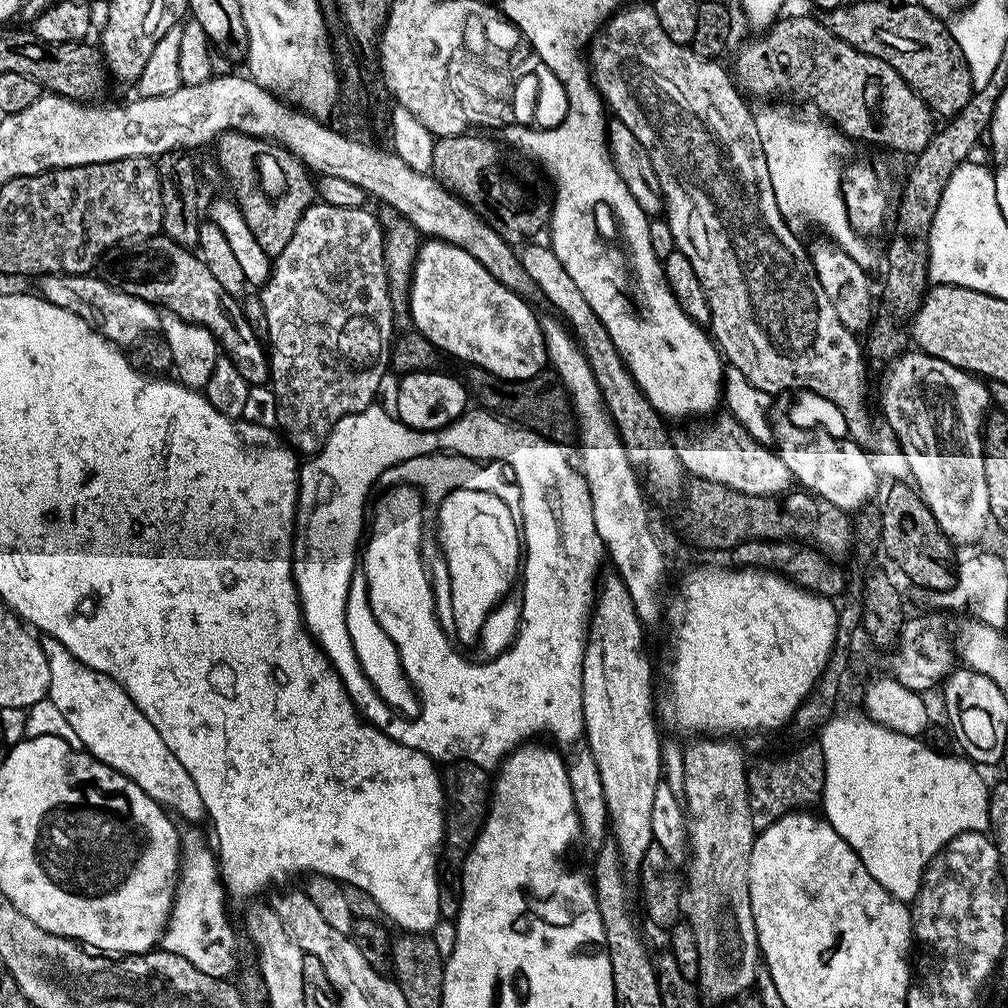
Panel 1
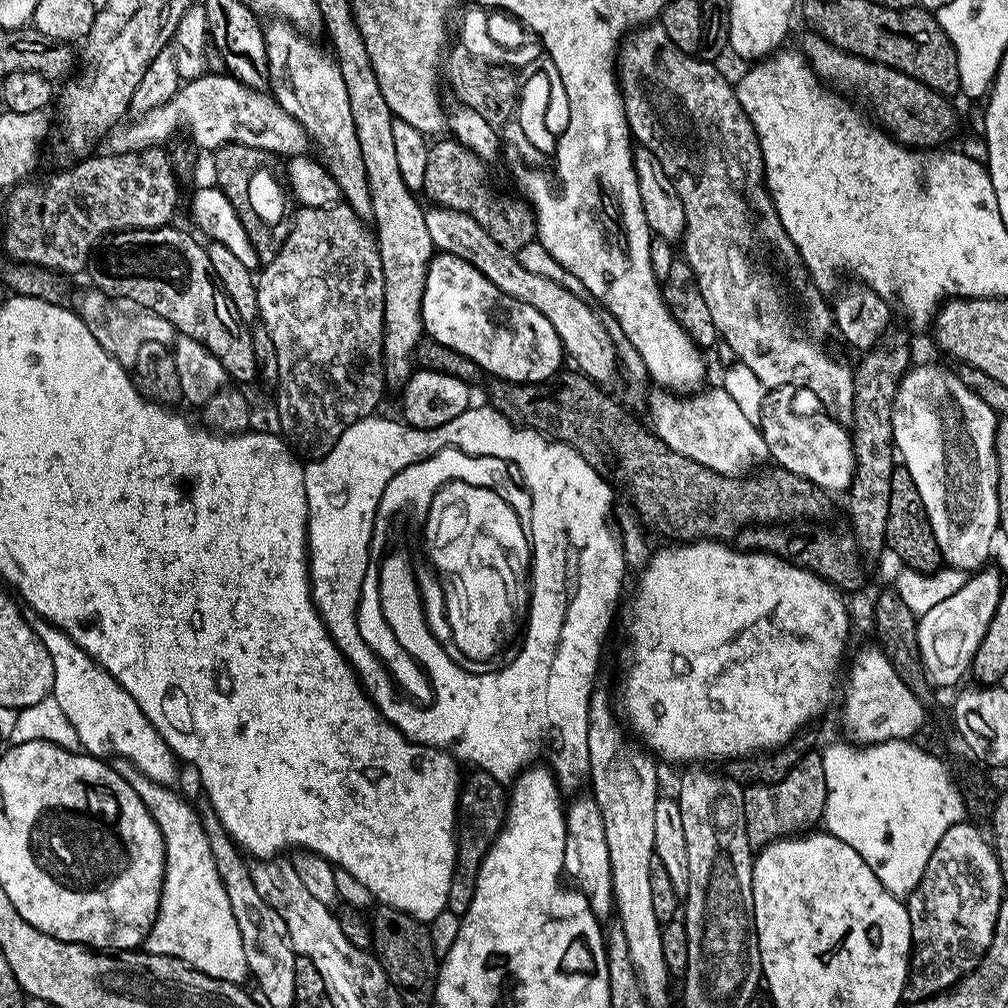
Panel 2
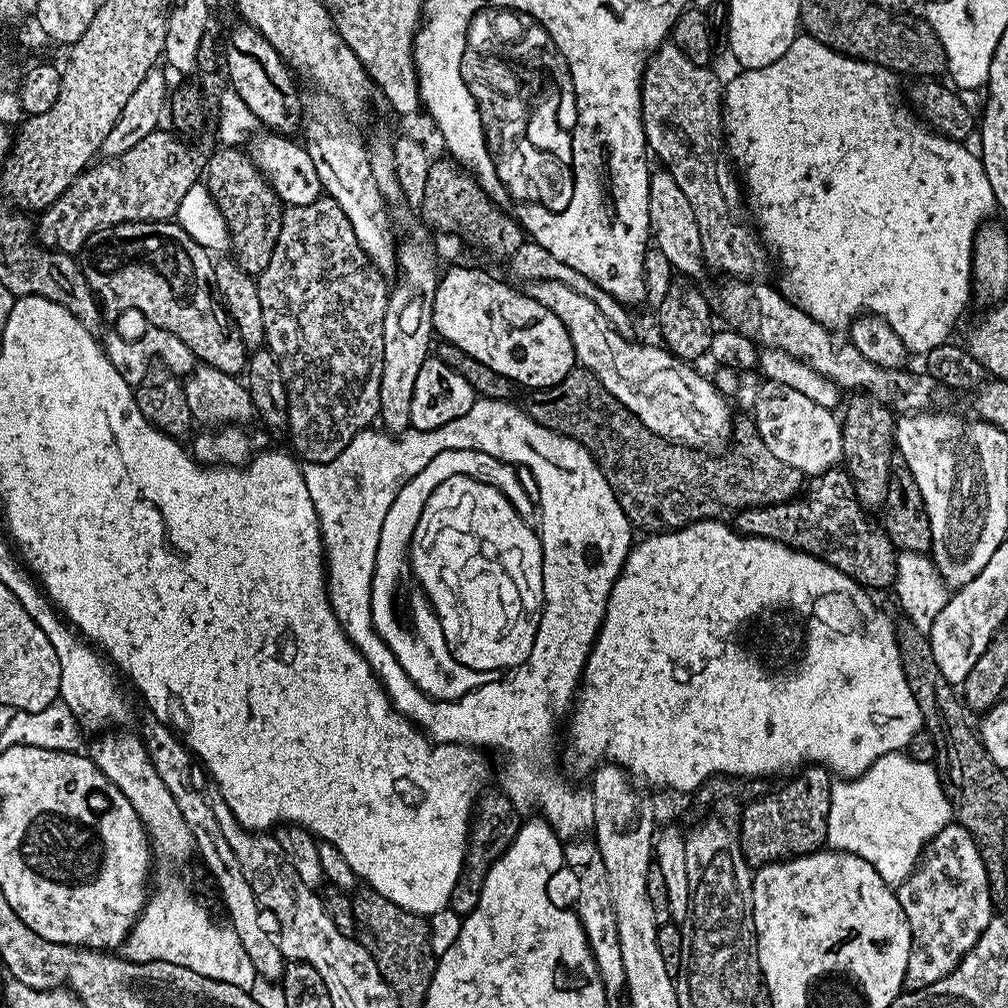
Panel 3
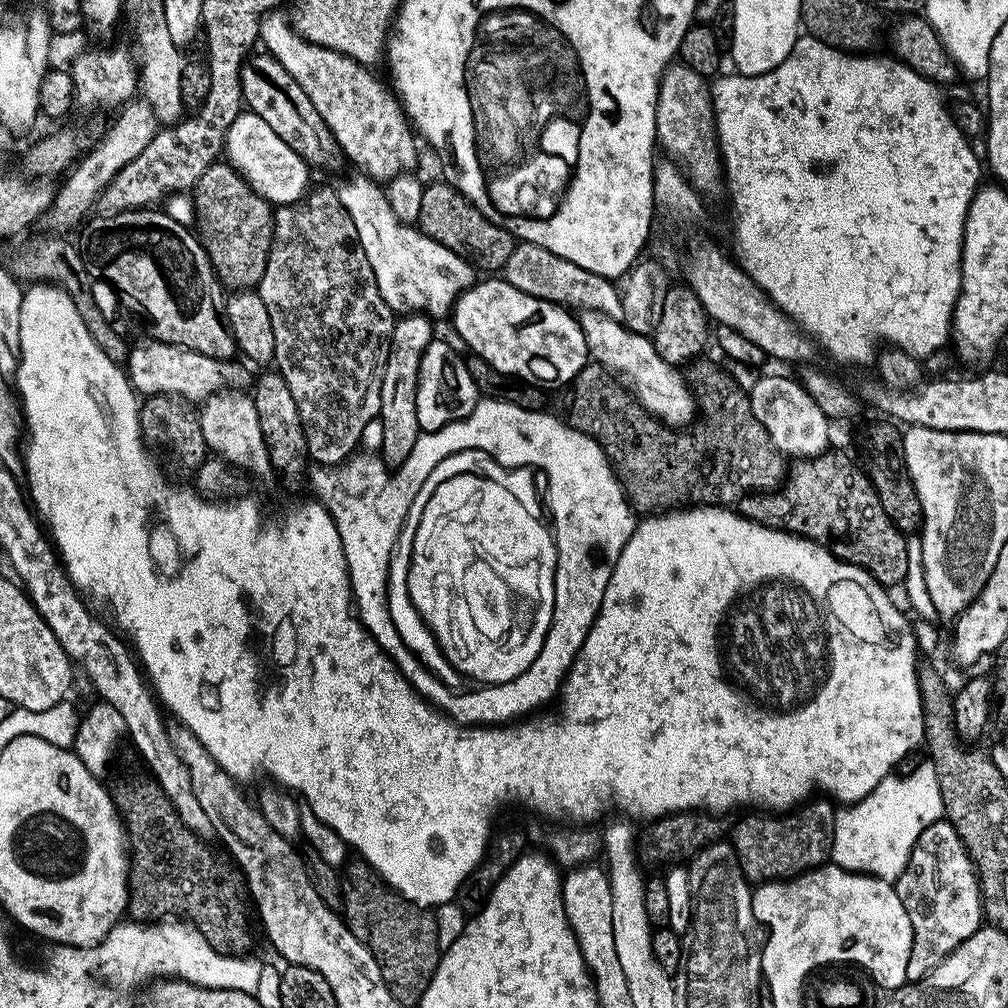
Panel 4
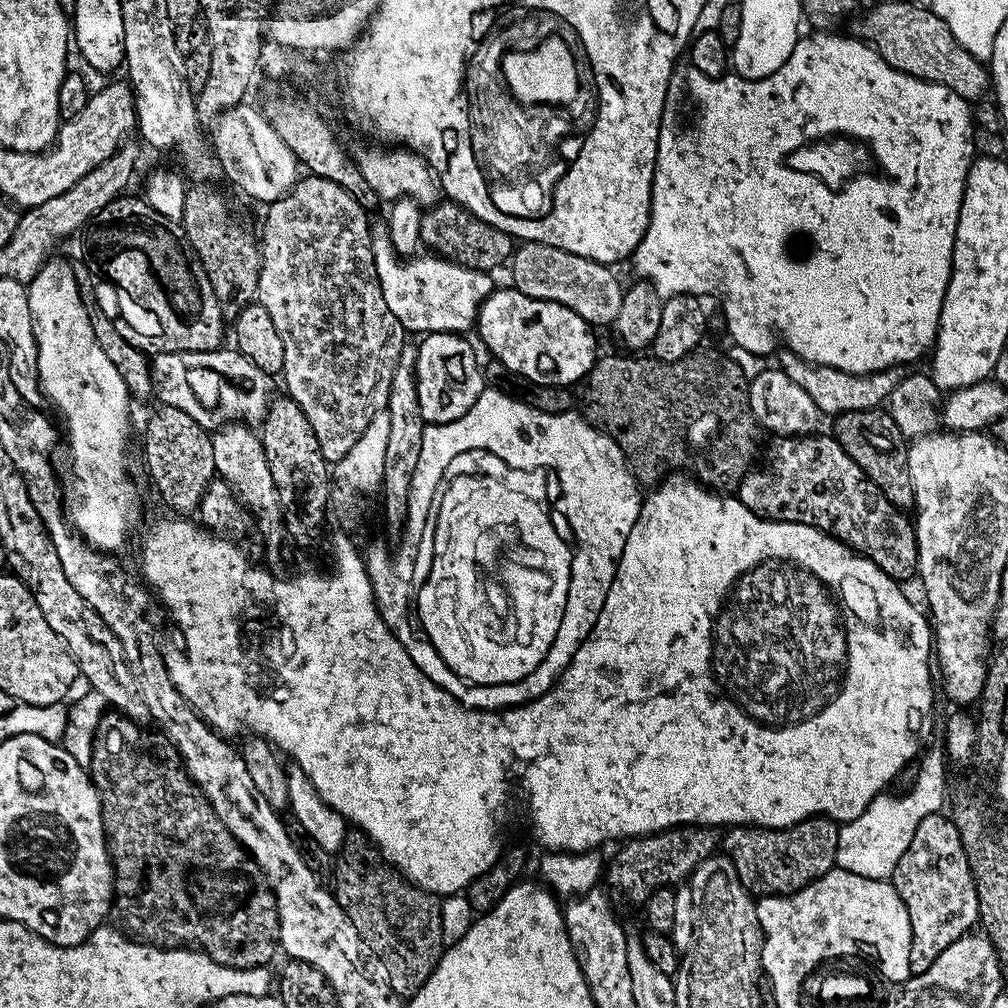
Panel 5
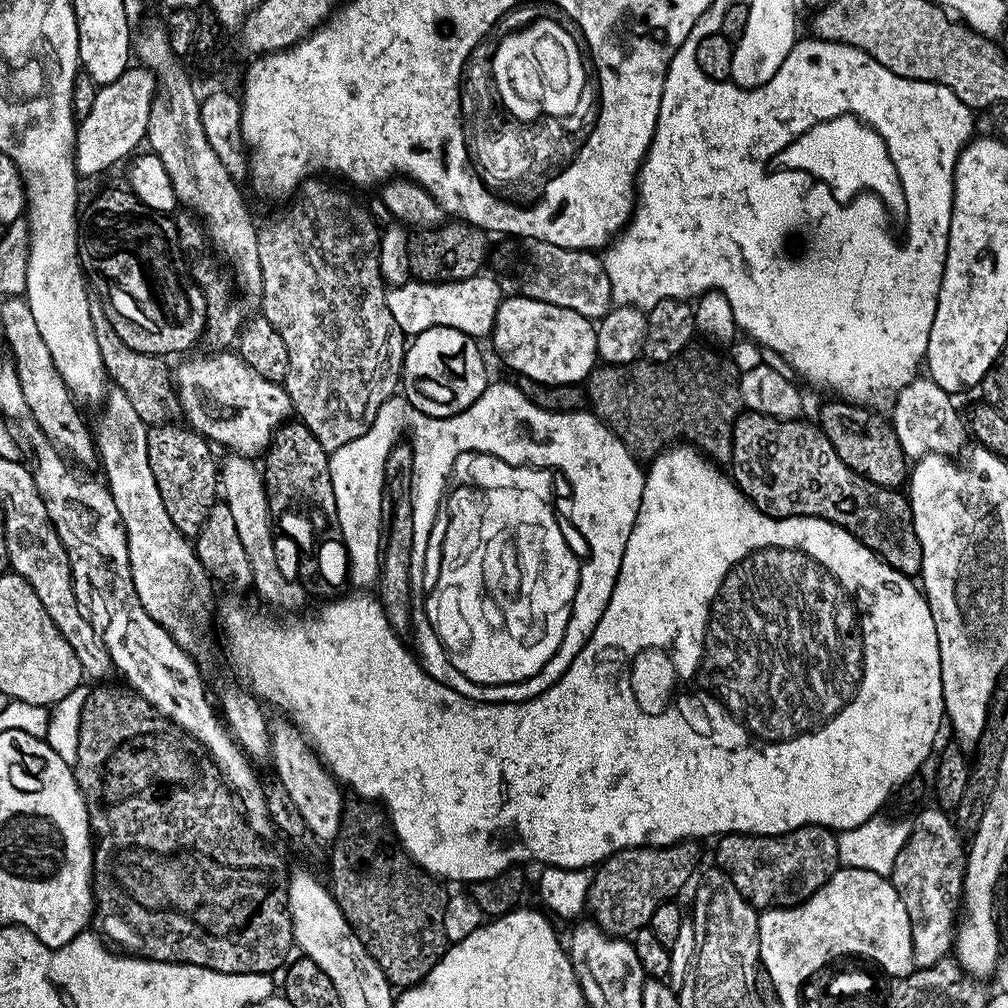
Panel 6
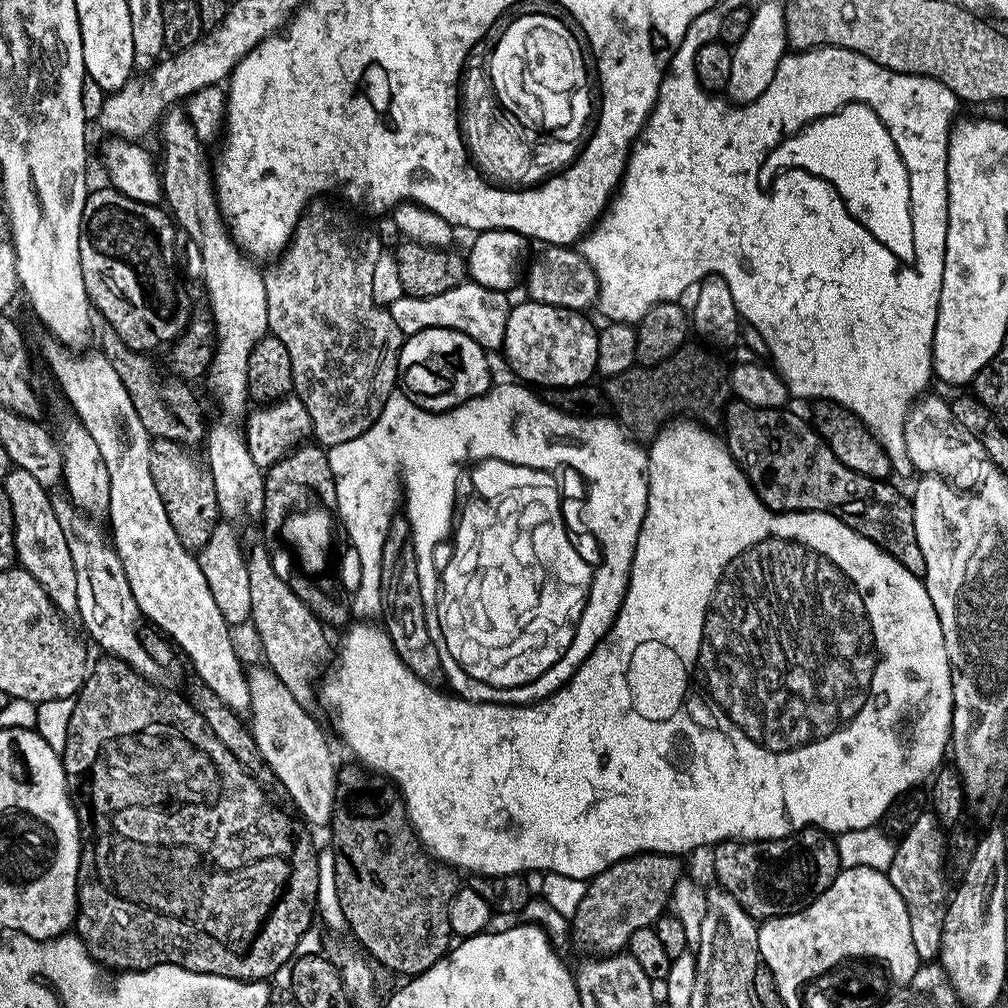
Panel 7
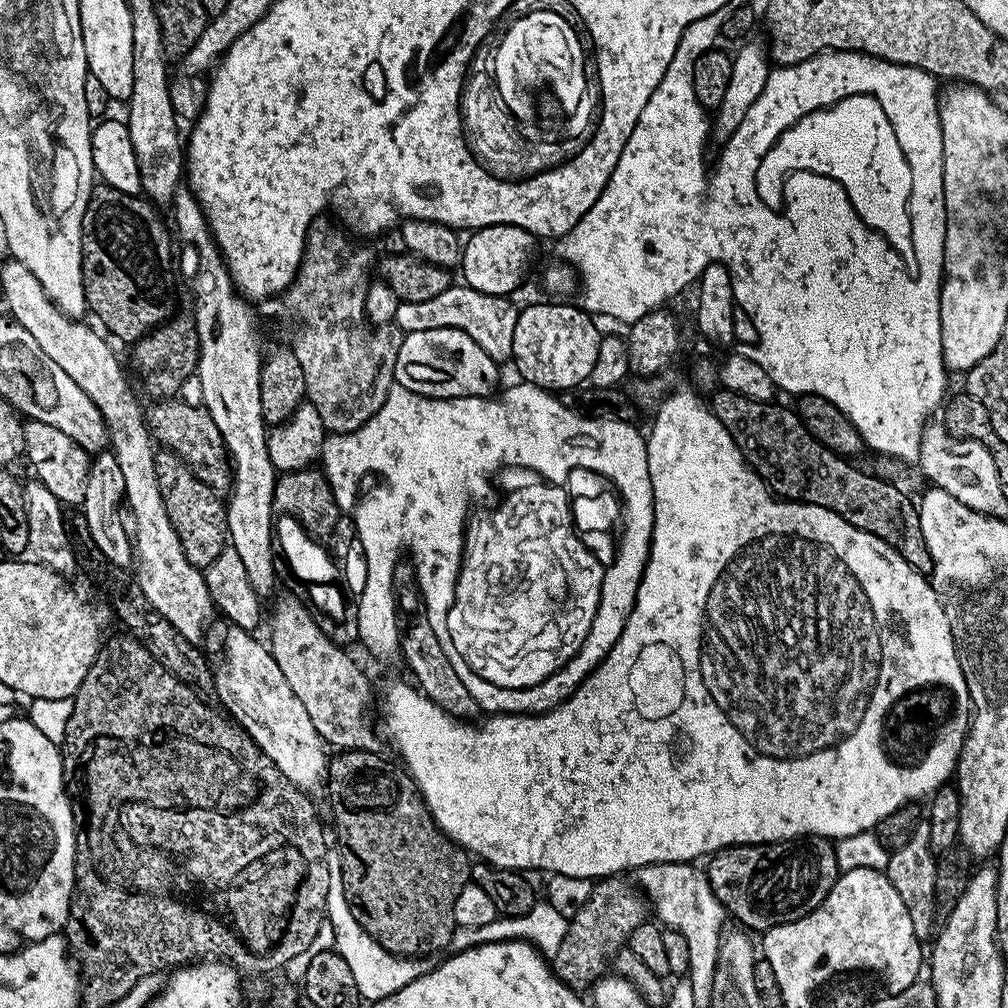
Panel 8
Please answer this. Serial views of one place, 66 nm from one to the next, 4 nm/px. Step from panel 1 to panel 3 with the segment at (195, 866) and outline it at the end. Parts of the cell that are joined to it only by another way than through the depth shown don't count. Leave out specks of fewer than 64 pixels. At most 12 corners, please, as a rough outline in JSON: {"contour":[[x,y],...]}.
{"contour":[[108,730],[90,759],[140,815],[158,852],[154,898],[126,960],[174,962],[245,990],[238,934],[188,896],[197,851],[149,747]]}

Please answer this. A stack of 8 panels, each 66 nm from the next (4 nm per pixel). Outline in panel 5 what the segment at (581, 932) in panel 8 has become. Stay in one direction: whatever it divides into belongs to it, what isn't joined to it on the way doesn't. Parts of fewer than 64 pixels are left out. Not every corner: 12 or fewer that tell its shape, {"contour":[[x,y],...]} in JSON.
{"contour":[[680,825],[631,837],[607,887],[643,905],[717,853],[719,829]]}

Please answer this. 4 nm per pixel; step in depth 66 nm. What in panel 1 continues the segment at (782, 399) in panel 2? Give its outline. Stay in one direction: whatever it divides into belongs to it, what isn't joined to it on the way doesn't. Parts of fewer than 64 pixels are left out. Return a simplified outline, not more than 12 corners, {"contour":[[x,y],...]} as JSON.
{"contour":[[771,422],[774,451],[801,489],[859,513],[873,457],[851,438]]}

